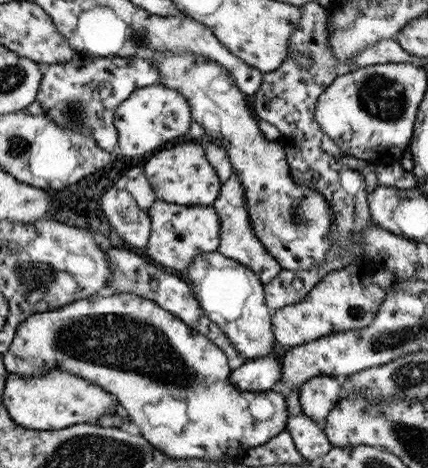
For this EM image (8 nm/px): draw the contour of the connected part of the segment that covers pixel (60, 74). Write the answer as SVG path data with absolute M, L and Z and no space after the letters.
M73 55L61 64L40 64L41 80L35 100L25 108L31 115L45 115L59 125L79 129L95 139L95 145L103 151L116 151L117 130L113 124L115 107L121 104L133 90L159 85L157 67L143 58L107 58Z

